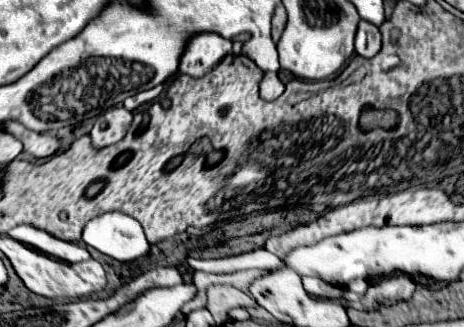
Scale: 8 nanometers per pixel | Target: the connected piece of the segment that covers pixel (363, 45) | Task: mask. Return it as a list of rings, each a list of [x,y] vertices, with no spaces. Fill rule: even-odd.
[[[367,21],[359,23],[357,37],[355,37],[355,51],[361,57],[375,57],[381,51],[381,33],[379,27],[371,27]]]

